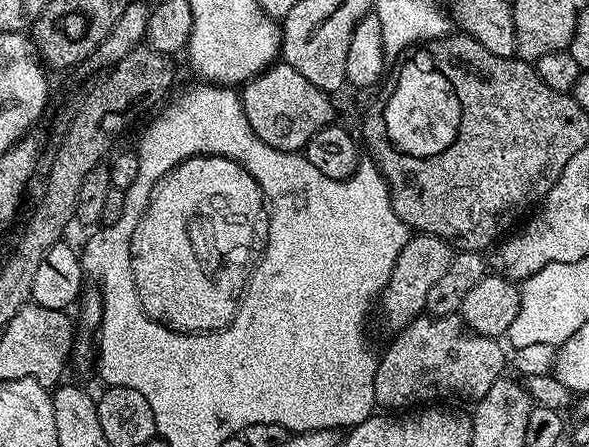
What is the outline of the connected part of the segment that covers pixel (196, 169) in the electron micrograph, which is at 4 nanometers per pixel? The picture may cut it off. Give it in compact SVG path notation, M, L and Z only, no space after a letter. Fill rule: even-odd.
M190 157L171 169L154 185L147 210L133 235L133 283L143 309L160 325L166 325L177 333L214 333L217 329L224 329L239 309L240 298L237 295L245 289L244 282L239 282L239 269L229 271L218 283L203 277L197 246L186 239L188 218L199 209L207 209L205 203L214 193L231 193L235 201L237 248L234 252L242 255L245 251L261 257L263 248L267 246L271 222L266 200L256 180L227 157Z

